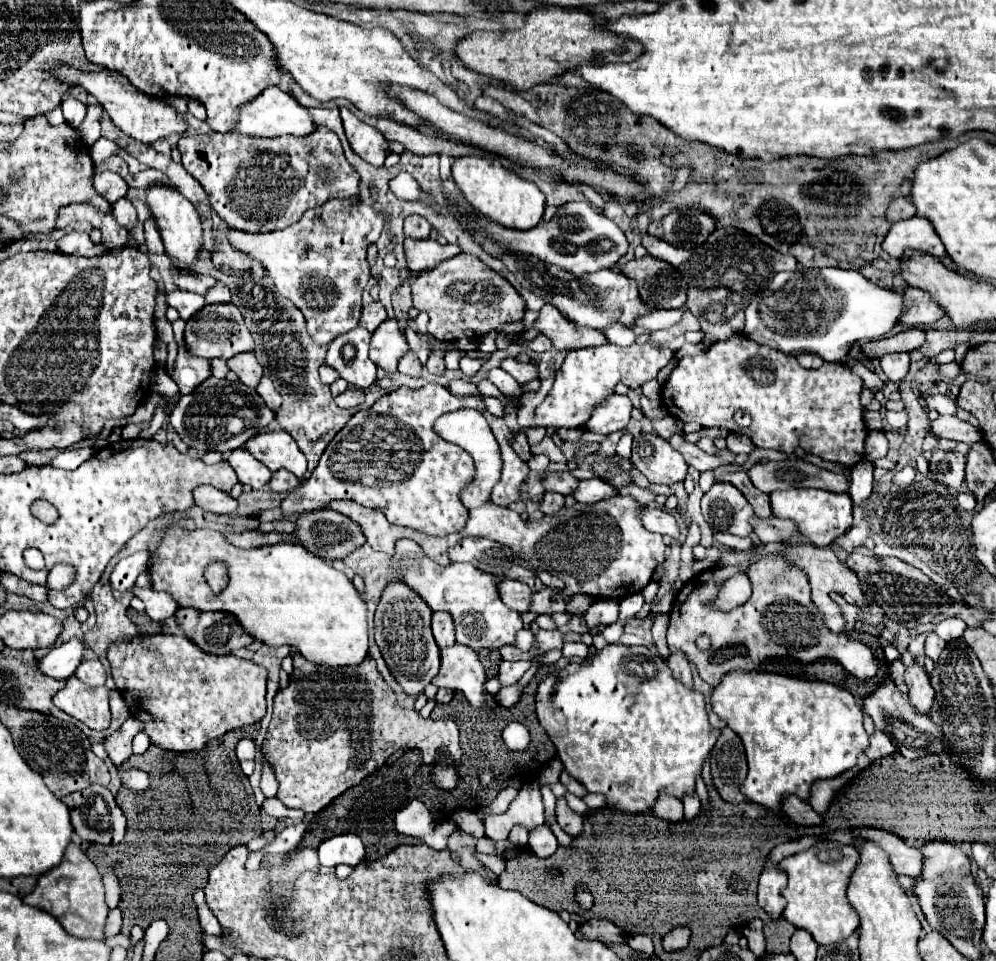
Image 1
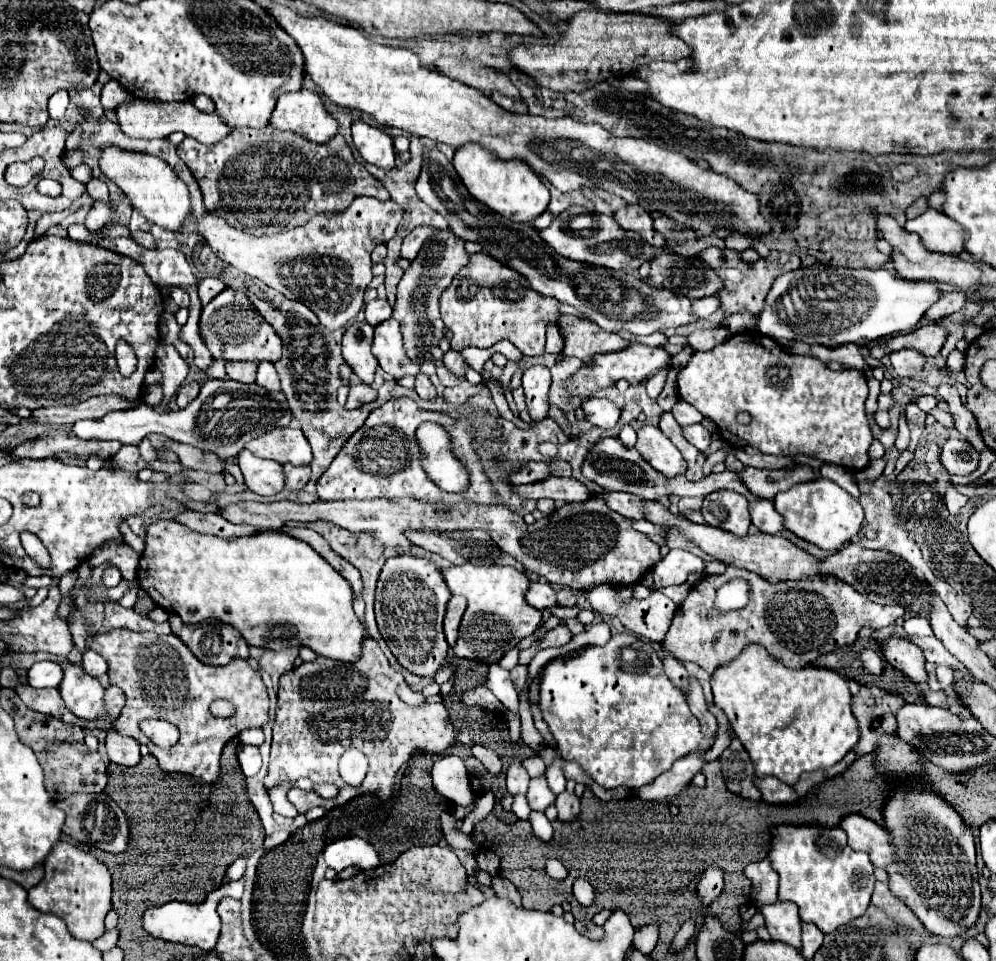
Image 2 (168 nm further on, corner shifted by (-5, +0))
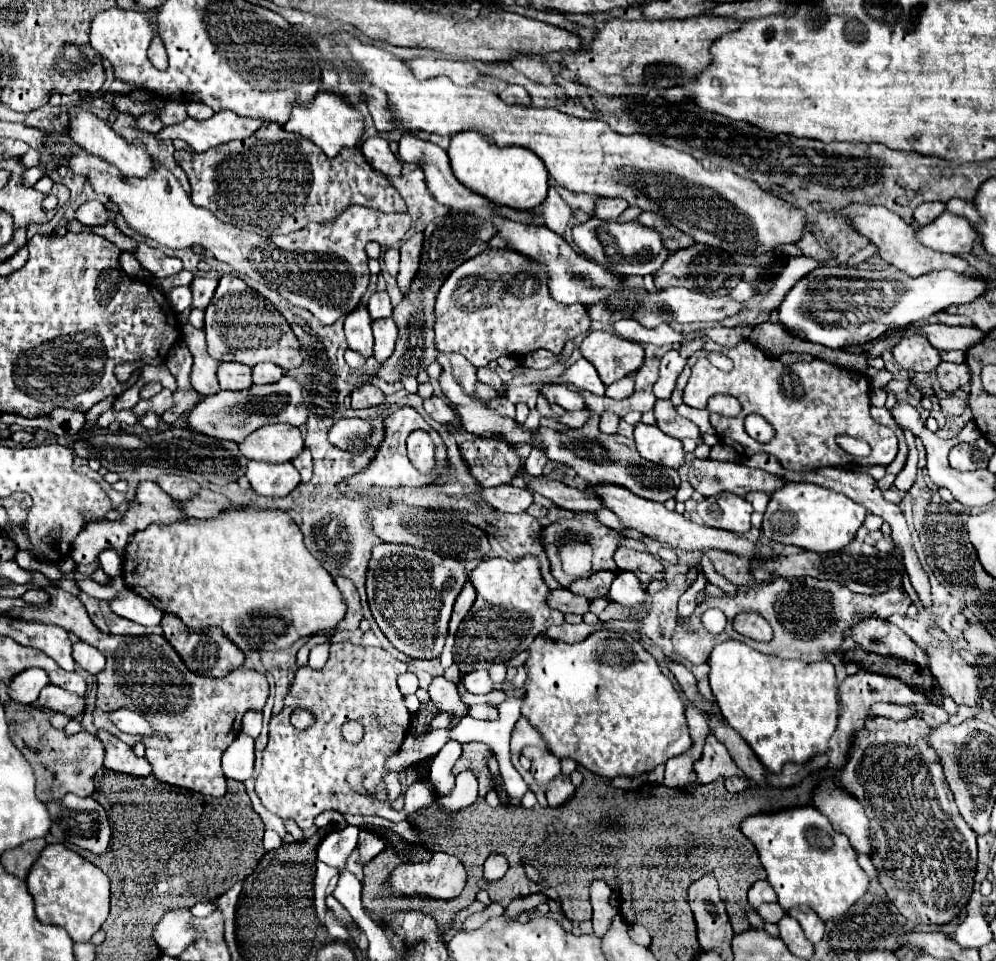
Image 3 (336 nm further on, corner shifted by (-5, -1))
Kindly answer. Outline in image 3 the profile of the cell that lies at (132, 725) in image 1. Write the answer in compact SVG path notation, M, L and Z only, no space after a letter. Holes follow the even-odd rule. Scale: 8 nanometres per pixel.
M99 731L99 739L105 747L105 767L127 773L127 775L137 775L145 777L151 773L151 765L147 763L145 757L137 757L129 745L119 741L115 735L107 731Z

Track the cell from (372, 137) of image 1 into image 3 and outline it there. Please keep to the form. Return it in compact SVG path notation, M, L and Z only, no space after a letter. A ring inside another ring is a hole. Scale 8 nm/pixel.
M379 135L369 137L369 139L363 143L361 153L365 155L367 163L371 163L371 167L377 169L379 173L391 175L391 177L401 175L401 161L391 153L387 139L383 139L383 137L379 137Z

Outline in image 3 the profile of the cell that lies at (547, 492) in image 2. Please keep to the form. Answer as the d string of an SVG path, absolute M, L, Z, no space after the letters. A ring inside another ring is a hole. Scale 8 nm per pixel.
M499 485L483 489L481 497L495 509L505 513L521 513L533 503L533 493L529 489L519 489L513 485Z

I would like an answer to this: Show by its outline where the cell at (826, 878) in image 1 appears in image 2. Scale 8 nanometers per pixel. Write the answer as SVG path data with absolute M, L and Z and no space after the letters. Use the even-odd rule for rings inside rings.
M777 826L771 832L769 860L779 874L779 900L795 902L801 920L813 922L825 934L859 918L871 902L875 876L869 854L851 850L839 826Z

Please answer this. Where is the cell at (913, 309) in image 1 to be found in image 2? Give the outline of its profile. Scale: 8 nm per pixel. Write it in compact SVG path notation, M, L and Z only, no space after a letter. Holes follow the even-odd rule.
M945 292L941 298L939 298L939 302L935 302L929 310L927 310L927 314L925 314L925 318L929 318L929 320L941 320L941 318L945 318L945 316L949 316L949 314L955 314L955 312L959 312L963 306L965 306L965 302L967 302L967 296L963 294L963 292Z

